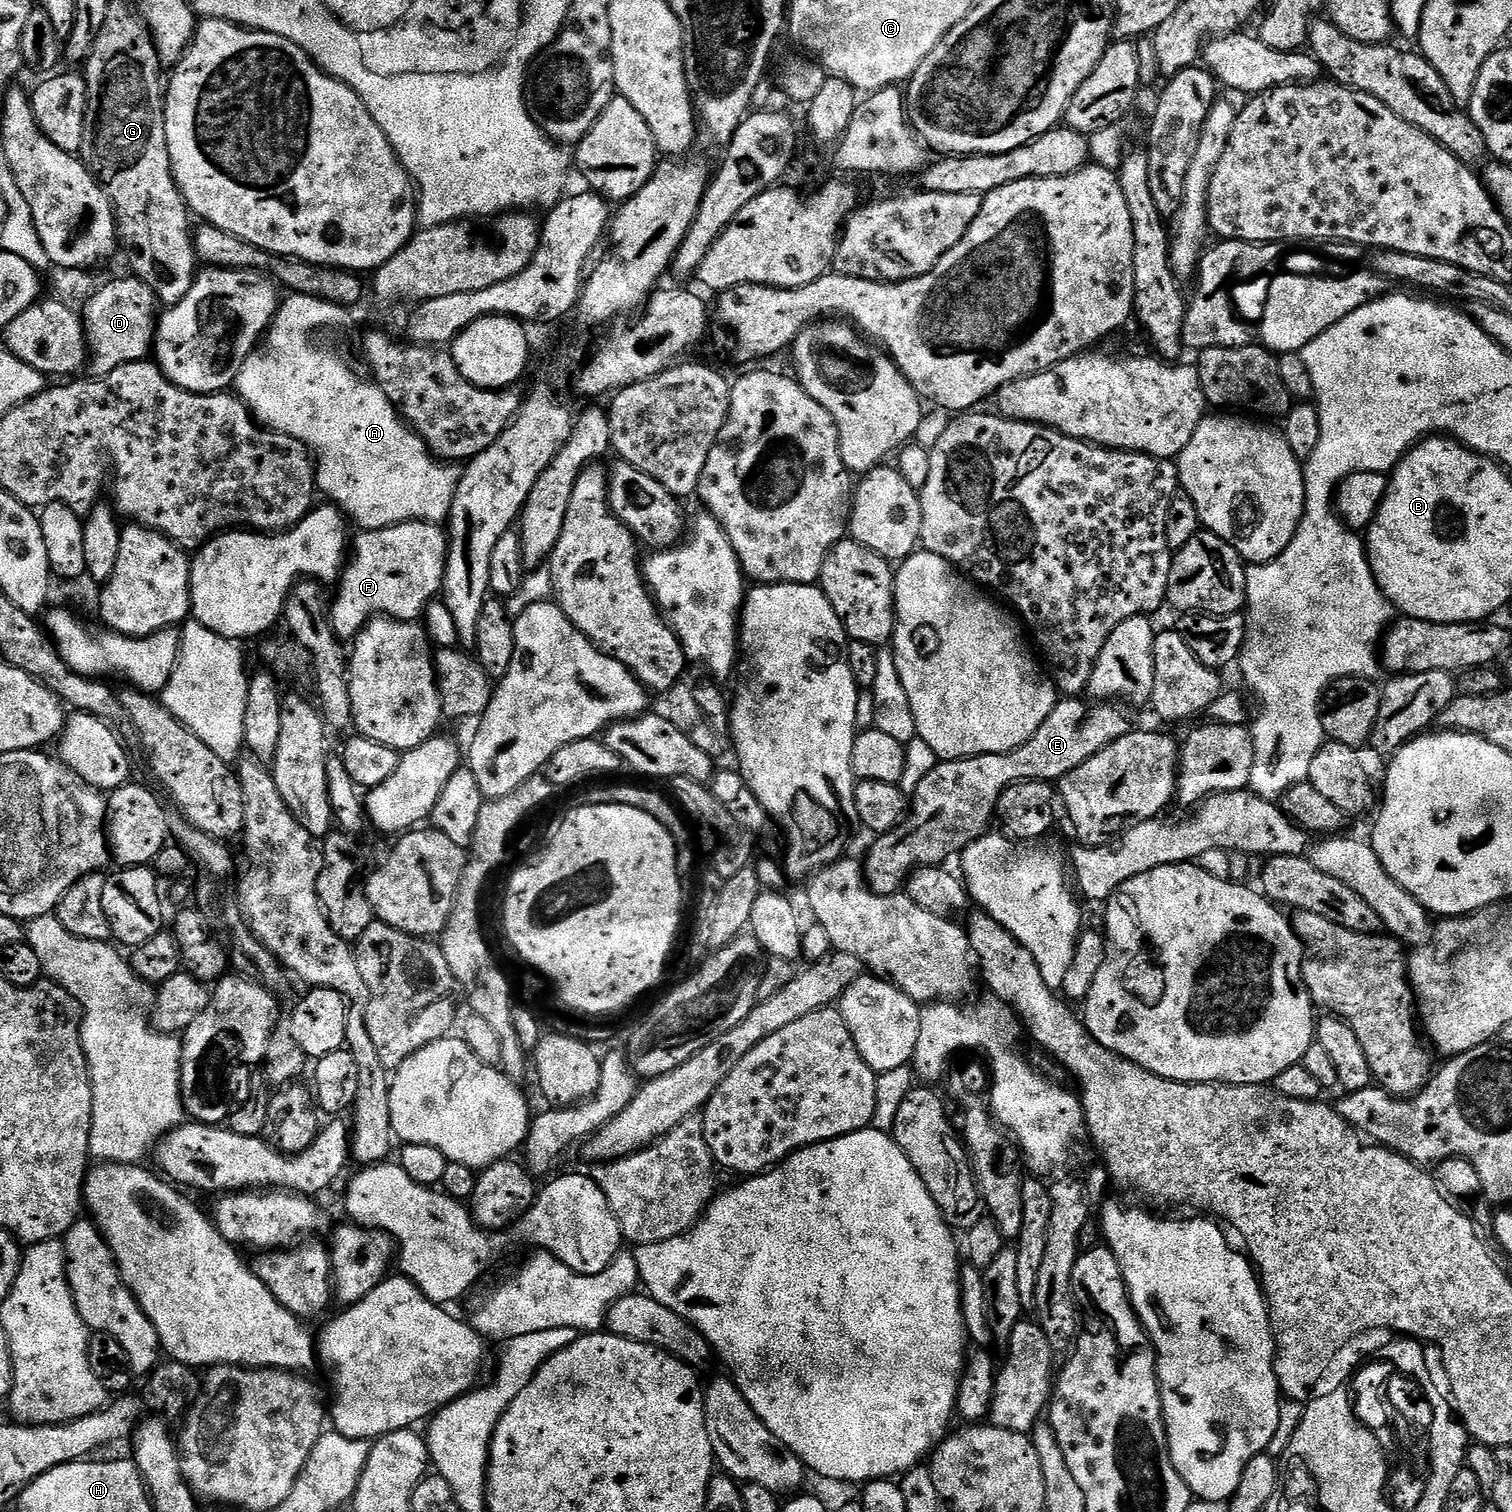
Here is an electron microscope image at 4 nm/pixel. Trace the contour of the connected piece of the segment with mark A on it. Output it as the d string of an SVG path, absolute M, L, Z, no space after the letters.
M293 292L285 295L279 308L276 310L275 316L272 318L272 327L266 333L266 343L263 345L264 356L262 351L257 350L251 352L246 358L246 362L242 366L242 370L238 370L236 375L236 383L234 385L235 395L244 401L252 417L256 423L267 428L270 432L278 434L286 434L290 438L294 438L298 442L302 442L304 447L314 457L314 467L316 470L316 489L323 496L328 496L331 503L334 503L345 515L363 531L370 529L382 529L386 526L398 525L406 521L426 521L428 523L443 523L453 506L454 494L457 492L457 484L460 481L462 470L459 465L452 462L437 461L429 449L425 446L425 442L415 429L409 427L407 421L400 415L399 409L393 406L390 398L381 388L372 380L360 378L359 374L353 370L349 362L334 349L328 347L324 340L320 340L319 333L328 332L340 327L346 320L347 309L341 304L334 304L326 299L316 296L307 296L305 293Z

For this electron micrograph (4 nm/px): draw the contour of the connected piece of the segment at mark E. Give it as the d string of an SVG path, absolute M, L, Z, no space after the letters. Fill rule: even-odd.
M1084 698L1061 699L1059 703L1057 703L1056 709L1046 718L1046 722L1042 722L1042 726L1038 726L1038 730L1034 730L1032 737L1022 746L1018 746L1009 752L995 752L994 754L982 754L981 756L967 756L961 760L940 760L939 763L936 764L924 778L922 778L922 782L919 782L916 792L910 796L910 815L905 819L904 823L899 824L894 830L877 835L875 839L873 839L876 841L873 842L872 849L868 852L868 857L863 857L862 867L864 869L864 881L868 883L870 891L877 892L883 896L897 895L897 893L905 887L908 875L910 875L916 868L930 868L943 865L945 862L948 862L944 860L950 859L952 855L955 857L957 854L962 853L968 844L974 843L976 839L987 833L990 828L988 823L993 823L996 814L996 804L1000 800L1000 795L1002 795L1006 788L1010 788L1012 785L1018 784L1022 780L1046 780L1049 782L1063 781L1065 776L1069 776L1074 770L1078 770L1078 766L1082 766L1082 762L1094 758L1094 754L1098 754L1103 748L1110 746L1118 738L1122 738L1128 732L1133 731L1134 724L1132 724L1131 718L1128 717L1127 711L1129 711L1129 709L1127 707L1113 706L1108 702L1091 703L1092 704L1087 704L1087 702L1084 701Z

